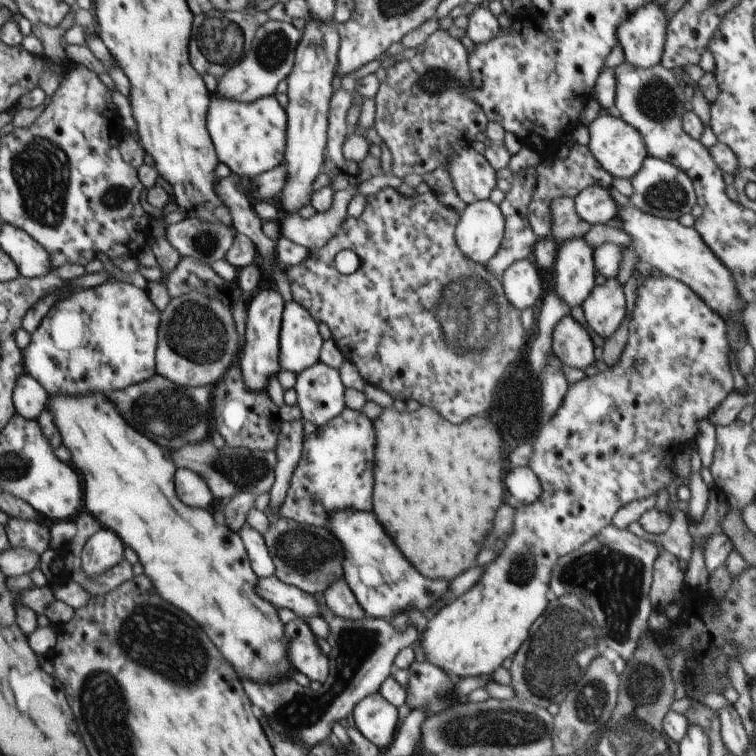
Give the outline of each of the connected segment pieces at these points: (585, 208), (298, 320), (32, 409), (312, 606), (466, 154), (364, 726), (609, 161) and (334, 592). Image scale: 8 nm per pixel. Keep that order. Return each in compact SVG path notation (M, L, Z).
M603 186L586 187L574 200L576 212L592 226L610 224L617 216L618 204Z
M294 300L285 301L279 340L279 363L281 364L281 370L299 373L321 361L319 356L324 340L321 337L318 325L310 312L301 304Z
M22 374L13 392L16 414L28 420L38 420L42 411L48 408L49 397L47 390L34 377Z
M275 574L260 578L257 584L258 594L277 609L289 608L298 618L321 616L321 607L310 593L282 582Z
M473 148L462 149L458 153L455 153L447 164L454 188L458 196L467 205L478 201L487 201L490 198L490 192L497 186L496 172L492 169L492 166L488 163L484 155L478 153Z
M380 693L365 696L353 710L357 729L379 749L388 748L398 730L398 709Z
M602 113L588 127L586 145L595 156L601 168L605 168L614 177L631 179L641 168L644 159L648 156L647 148L642 135L627 122L624 122L617 113Z
M336 577L322 592L326 604L345 619L361 619L365 610L360 606L346 579Z

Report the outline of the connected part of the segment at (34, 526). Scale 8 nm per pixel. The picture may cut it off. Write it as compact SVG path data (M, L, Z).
M11 518L6 526L8 540L12 547L33 550L41 555L50 544L50 523L46 521Z

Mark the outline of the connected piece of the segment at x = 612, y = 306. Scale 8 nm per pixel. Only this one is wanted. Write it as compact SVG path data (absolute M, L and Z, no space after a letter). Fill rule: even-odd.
M615 278L595 285L581 307L590 328L604 339L608 338L626 317L623 286Z

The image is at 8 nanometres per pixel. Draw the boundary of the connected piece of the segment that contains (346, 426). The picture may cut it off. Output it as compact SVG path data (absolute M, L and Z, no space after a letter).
M346 407L334 420L328 421L303 441L300 460L294 469L287 490L286 502L281 516L297 523L326 527L327 518L332 511L342 508L356 508L356 510L372 510L372 488L374 488L374 426L370 418L362 411Z

